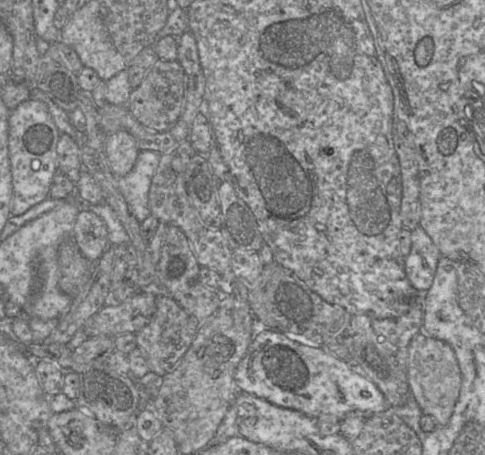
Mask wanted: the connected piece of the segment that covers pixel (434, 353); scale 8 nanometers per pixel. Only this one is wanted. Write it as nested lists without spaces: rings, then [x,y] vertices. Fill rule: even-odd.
[[[424,332],[416,334],[409,345],[408,384],[422,413],[433,417],[439,426],[446,425],[450,421],[461,388],[461,371],[451,346]]]

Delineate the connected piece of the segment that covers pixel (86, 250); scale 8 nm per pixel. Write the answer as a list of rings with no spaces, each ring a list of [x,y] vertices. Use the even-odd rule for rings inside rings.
[[[81,209],[77,215],[73,239],[81,254],[95,263],[109,245],[105,222],[89,209]]]

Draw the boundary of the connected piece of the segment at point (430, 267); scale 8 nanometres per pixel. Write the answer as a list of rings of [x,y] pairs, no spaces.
[[[422,227],[411,231],[411,251],[405,257],[405,273],[418,292],[426,292],[431,287],[441,256]]]

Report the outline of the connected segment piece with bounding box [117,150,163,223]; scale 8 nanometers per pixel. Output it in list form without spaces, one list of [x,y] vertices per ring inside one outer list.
[[[139,150],[133,168],[126,175],[117,177],[119,189],[127,202],[129,210],[141,223],[150,214],[149,189],[152,178],[159,165],[160,152]]]

